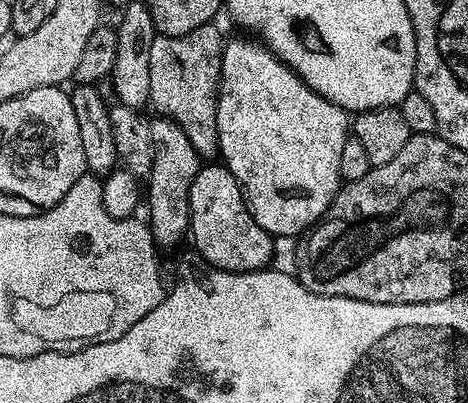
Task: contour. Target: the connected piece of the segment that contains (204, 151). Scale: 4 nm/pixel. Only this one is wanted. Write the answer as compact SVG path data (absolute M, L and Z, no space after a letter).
M217 24L201 25L196 31L188 31L188 35L175 37L155 36L152 43L152 55L148 59L148 79L150 80L149 104L155 105L163 113L167 122L176 124L184 135L188 135L192 147L196 147L198 156L210 159L218 153L218 132L216 131L216 103L218 102L218 80L220 79L220 63L222 62L222 46L224 36L217 29Z

